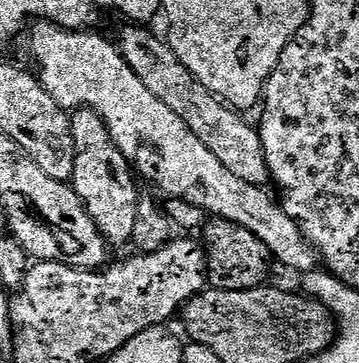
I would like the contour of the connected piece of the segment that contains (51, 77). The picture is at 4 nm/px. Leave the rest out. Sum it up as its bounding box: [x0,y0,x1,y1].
[28,20,318,275]

